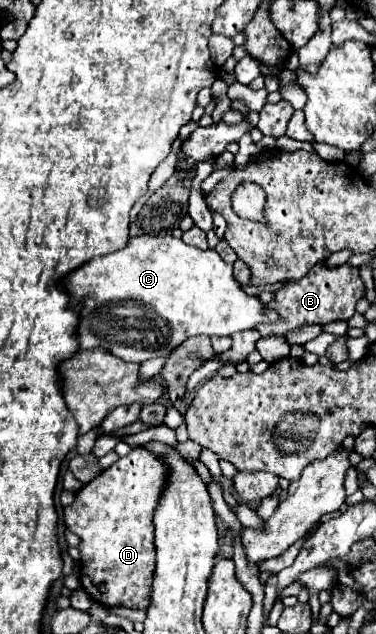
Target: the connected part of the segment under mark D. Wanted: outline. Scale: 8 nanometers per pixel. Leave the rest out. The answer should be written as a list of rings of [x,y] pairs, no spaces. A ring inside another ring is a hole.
[[[134,447],[126,457],[120,457],[110,469],[102,471],[90,483],[86,483],[72,505],[64,509],[64,525],[68,531],[80,537],[80,583],[94,603],[104,607],[130,607],[148,609],[152,591],[152,573],[156,569],[156,549],[154,549],[154,525],[152,515],[156,501],[166,485],[168,469],[164,459],[146,451],[144,447]]]

